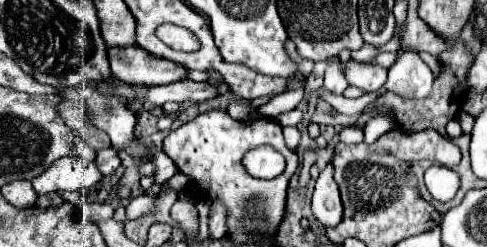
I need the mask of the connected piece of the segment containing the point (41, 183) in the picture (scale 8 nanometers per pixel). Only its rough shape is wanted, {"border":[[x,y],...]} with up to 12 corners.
{"border":[[59,159],[31,183],[39,195],[81,191],[103,175],[95,161]]}

